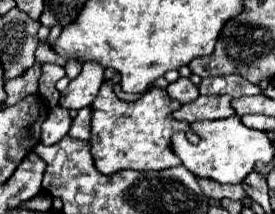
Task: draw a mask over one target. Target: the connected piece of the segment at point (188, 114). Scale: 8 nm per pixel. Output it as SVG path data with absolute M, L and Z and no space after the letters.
M200 96L194 102L176 110L174 118L186 120L190 124L198 120L228 118L228 116L234 116L234 108L230 102L232 102L232 96Z

